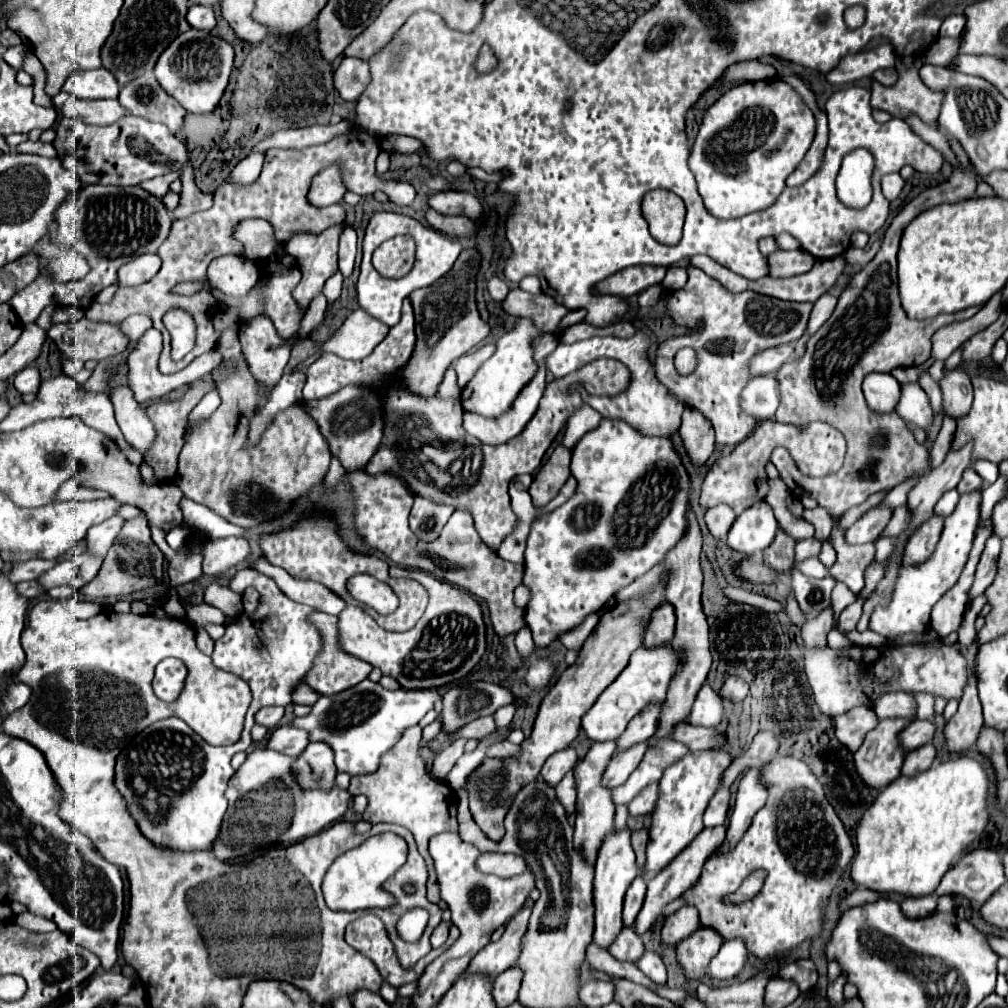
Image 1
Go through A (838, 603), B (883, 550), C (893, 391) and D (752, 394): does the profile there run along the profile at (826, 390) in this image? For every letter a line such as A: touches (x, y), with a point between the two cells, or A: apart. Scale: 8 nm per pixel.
A: touches (847, 587)
B: touches (875, 550)
C: touches (864, 396)
D: touches (778, 395)

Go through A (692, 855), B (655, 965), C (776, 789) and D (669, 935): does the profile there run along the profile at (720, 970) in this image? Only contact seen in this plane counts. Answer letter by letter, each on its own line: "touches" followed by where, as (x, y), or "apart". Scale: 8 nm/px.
A: apart
B: apart
C: touches (741, 938)
D: apart

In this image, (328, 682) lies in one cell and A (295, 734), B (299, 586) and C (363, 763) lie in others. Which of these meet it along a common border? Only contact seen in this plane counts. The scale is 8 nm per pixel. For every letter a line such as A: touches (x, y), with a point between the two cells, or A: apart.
A: apart
B: touches (327, 613)
C: touches (345, 689)

